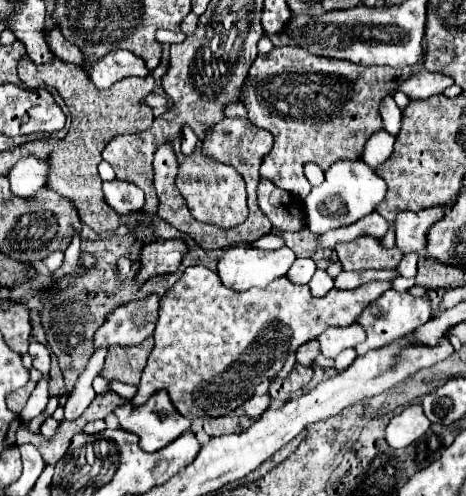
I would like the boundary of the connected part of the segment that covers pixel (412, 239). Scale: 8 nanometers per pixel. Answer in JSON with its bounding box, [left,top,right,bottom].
[394,207,444,253]

